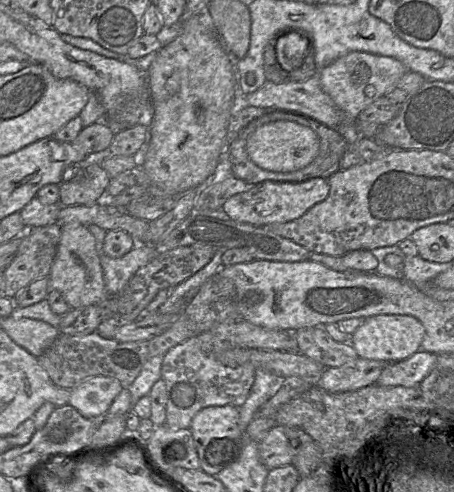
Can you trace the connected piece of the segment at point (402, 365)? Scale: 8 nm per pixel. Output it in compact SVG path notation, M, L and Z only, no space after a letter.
M420 349L407 359L388 363L375 384L381 386L418 386L435 367L437 360L437 354Z

